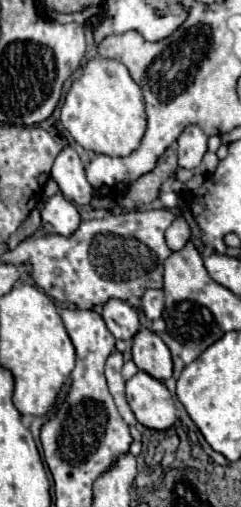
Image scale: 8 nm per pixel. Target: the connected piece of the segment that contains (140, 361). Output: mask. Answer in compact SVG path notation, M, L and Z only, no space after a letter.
M140 329L140 333L134 337L132 345L132 359L138 369L146 371L158 381L166 381L172 377L172 357L166 343L160 339L160 335Z

